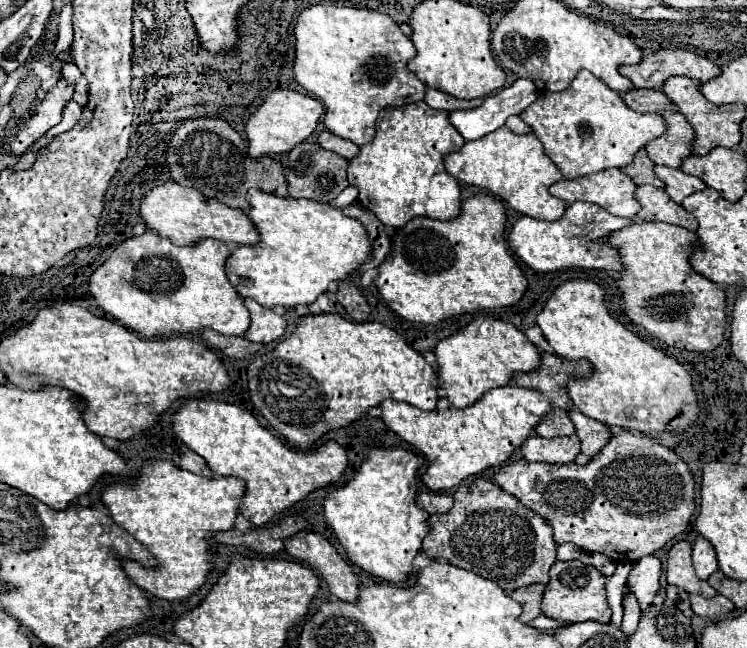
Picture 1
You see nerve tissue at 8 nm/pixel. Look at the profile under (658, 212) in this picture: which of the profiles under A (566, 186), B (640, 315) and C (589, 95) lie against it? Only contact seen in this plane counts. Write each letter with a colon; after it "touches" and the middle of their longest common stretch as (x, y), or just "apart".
A: touches (637, 200)
B: touches (668, 223)
C: apart

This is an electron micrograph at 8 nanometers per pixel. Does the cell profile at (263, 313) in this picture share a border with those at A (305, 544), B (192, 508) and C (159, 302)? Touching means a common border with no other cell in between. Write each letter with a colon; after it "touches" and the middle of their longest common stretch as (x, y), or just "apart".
A: apart
B: apart
C: touches (249, 315)

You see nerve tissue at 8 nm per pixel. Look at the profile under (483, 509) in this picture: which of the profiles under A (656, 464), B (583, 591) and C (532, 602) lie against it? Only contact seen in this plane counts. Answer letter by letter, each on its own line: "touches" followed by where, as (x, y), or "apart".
A: touches (528, 507)
B: touches (549, 571)
C: touches (527, 585)

